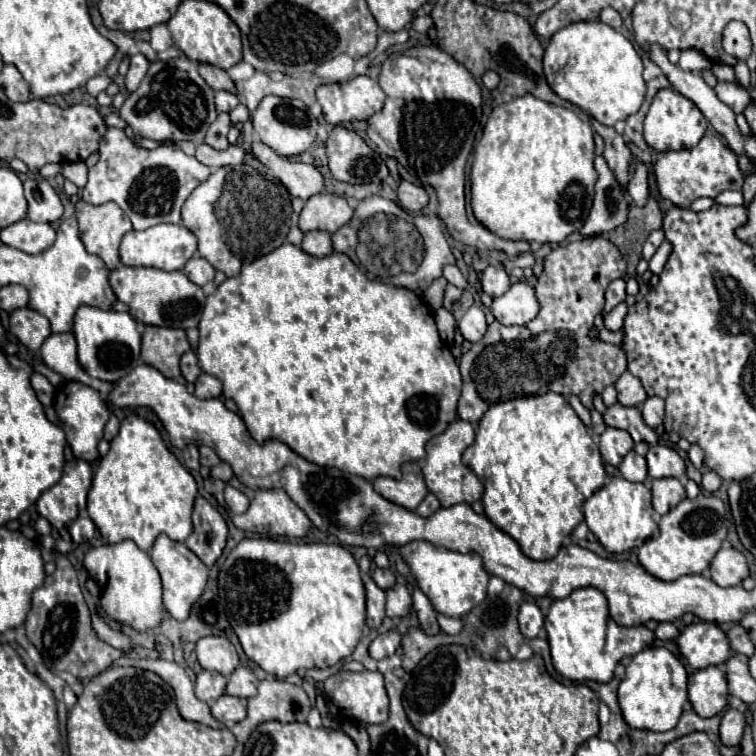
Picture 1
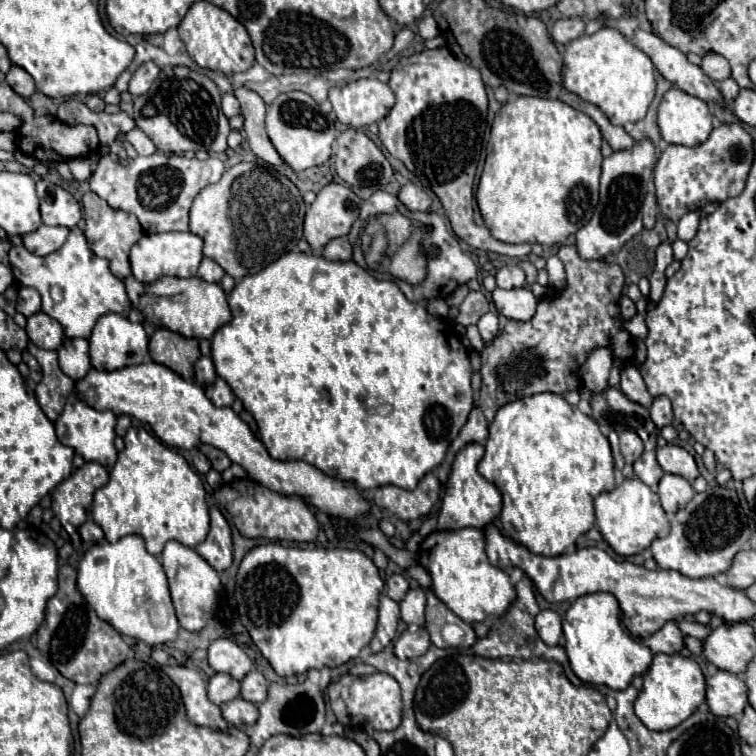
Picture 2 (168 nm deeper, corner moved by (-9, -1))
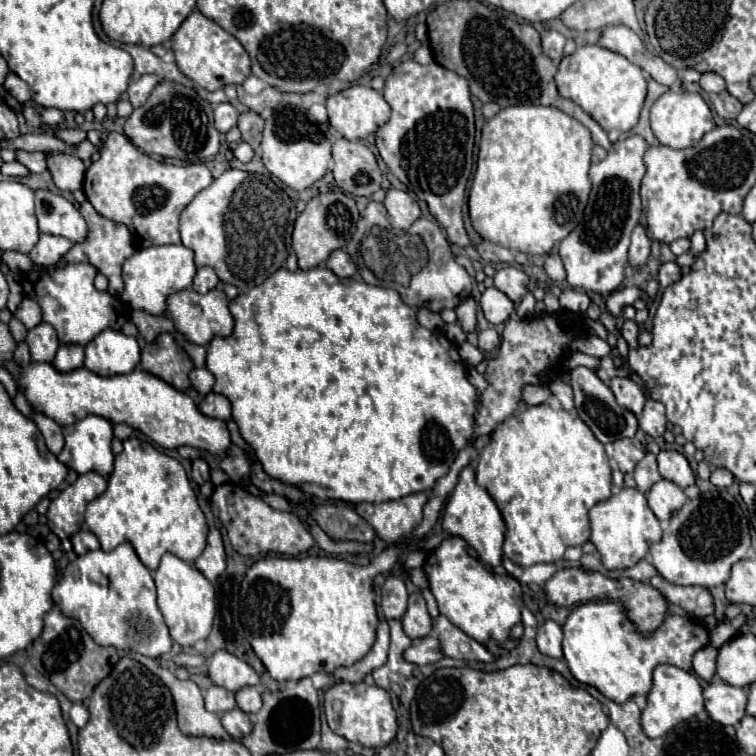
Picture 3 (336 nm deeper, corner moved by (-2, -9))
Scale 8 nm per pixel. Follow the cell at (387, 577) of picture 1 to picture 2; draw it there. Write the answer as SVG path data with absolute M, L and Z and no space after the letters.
M393 574L393 576L387 580L387 594L389 594L389 598L393 598L395 602L399 602L399 600L405 596L407 590L409 590L409 582L407 582L401 574Z

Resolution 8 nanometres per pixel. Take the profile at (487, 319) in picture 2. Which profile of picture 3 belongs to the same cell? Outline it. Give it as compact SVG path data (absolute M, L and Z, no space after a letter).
M486 328L478 332L478 348L482 352L494 352L500 346L500 334L494 328Z

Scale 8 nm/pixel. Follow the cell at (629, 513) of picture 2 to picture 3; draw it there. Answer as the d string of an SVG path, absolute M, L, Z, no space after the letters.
M624 488L618 496L610 496L608 500L598 502L590 510L590 528L592 528L590 540L600 552L606 570L626 570L638 564L646 556L650 544L662 538L662 528L658 518L648 508L646 496L636 488Z

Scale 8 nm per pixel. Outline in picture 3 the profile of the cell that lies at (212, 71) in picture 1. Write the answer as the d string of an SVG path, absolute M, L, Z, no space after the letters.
M246 112L238 118L238 128L242 132L242 140L248 142L254 150L260 148L260 140L262 140L262 128L264 128L264 120L256 114L256 112Z

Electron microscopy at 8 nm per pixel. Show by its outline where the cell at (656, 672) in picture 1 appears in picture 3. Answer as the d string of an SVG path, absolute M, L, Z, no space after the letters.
M664 664L654 670L654 686L648 694L648 706L642 712L642 728L648 738L658 738L664 736L668 730L672 730L676 724L700 714L702 710L704 710L704 698L698 678L682 668Z

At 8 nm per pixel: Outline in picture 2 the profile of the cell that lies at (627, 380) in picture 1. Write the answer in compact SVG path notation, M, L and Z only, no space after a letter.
M625 364L621 370L621 392L629 400L633 400L645 408L651 408L651 404L653 404L653 396L647 392L647 386L635 364Z

